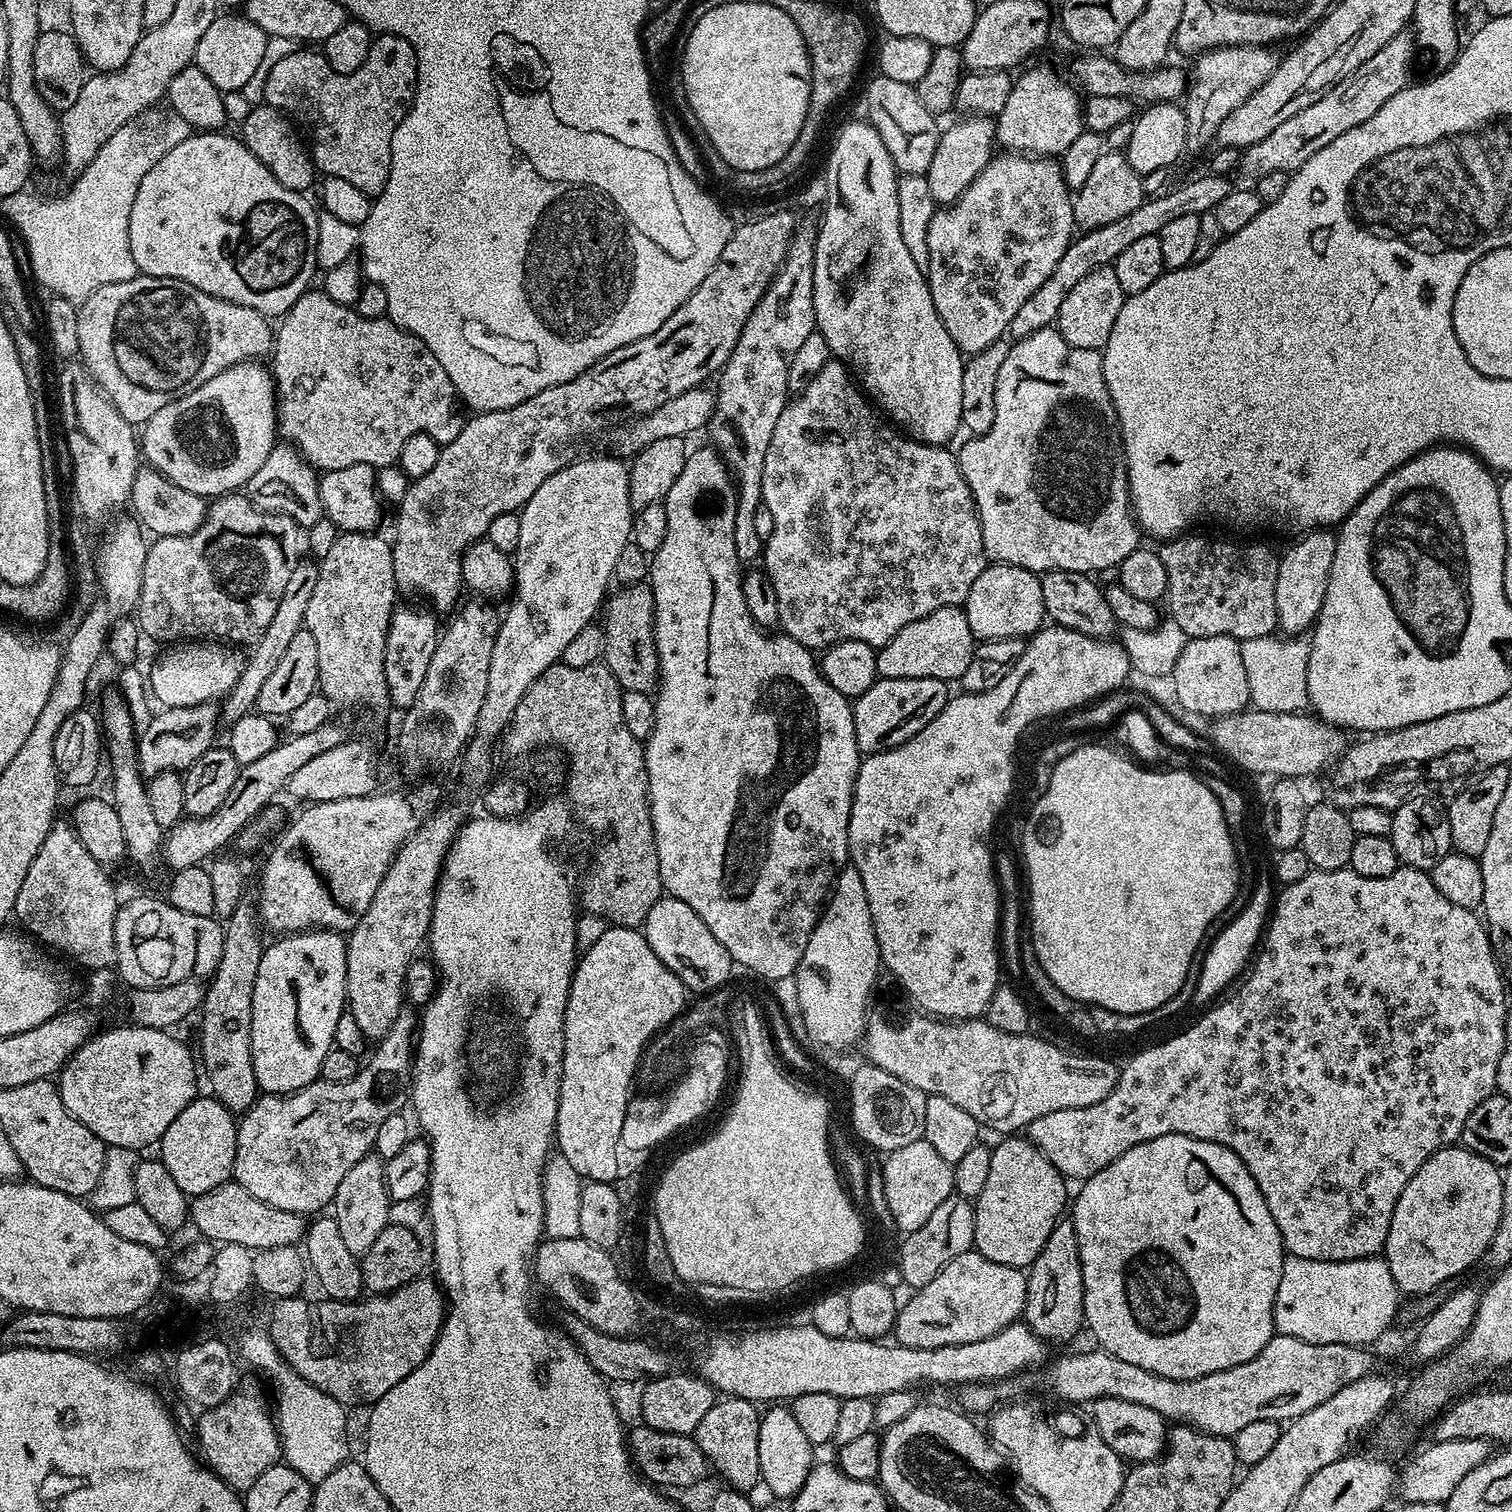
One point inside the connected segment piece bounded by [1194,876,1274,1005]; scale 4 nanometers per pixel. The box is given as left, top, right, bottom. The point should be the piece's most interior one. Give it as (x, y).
(1228, 954)

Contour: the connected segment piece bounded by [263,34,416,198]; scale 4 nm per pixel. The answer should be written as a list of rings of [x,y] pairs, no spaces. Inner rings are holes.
[[[380,34],[373,39],[370,54],[366,54],[366,62],[362,62],[362,66],[358,66],[354,74],[335,72],[320,50],[295,50],[286,54],[268,71],[263,103],[280,109],[303,129],[310,145],[312,161],[324,176],[343,178],[345,182],[350,182],[350,186],[358,186],[358,190],[362,190],[370,198],[375,198],[380,195],[390,178],[390,142],[394,130],[408,112],[415,86],[414,46],[401,36]]]

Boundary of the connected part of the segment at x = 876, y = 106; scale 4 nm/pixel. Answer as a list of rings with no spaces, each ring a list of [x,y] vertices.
[[[876,74],[864,92],[864,104],[868,107],[867,123],[878,130],[886,150],[890,150],[890,158],[894,162],[897,173],[923,176],[930,170],[930,161],[934,159],[934,150],[938,150],[942,131],[937,117],[922,106],[915,87],[906,82],[898,82],[891,78]]]

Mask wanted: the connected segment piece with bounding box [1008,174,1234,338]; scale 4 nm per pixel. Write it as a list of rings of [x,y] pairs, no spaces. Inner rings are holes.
[[[1207,175],[1196,176],[1193,180],[1178,185],[1177,188],[1169,187],[1160,195],[1145,199],[1144,204],[1138,206],[1138,210],[1124,215],[1123,218],[1117,218],[1106,226],[1098,226],[1094,230],[1077,235],[1069,244],[1066,254],[1058,258],[1058,266],[1054,266],[1054,274],[1050,274],[1050,278],[1046,278],[1046,282],[1042,282],[1042,286],[1038,286],[1038,290],[1034,290],[1030,298],[1026,298],[1026,302],[1022,302],[1018,314],[1014,314],[1014,322],[1010,322],[1008,332],[1011,335],[1014,334],[1013,337],[1019,338],[1034,334],[1043,328],[1053,327],[1062,302],[1066,302],[1066,294],[1070,294],[1070,290],[1074,290],[1074,286],[1082,282],[1086,274],[1115,265],[1118,254],[1122,254],[1122,250],[1126,250],[1138,238],[1159,236],[1162,226],[1166,226],[1166,222],[1170,222],[1173,218],[1186,214],[1200,217],[1204,212],[1215,210],[1218,202],[1222,202],[1222,198],[1226,198],[1226,194],[1232,192],[1234,184],[1233,181],[1228,181],[1231,179],[1227,175]]]

